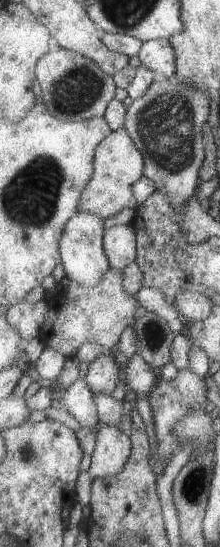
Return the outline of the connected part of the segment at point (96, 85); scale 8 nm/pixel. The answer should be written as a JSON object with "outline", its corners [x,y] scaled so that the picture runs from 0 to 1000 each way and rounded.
{"outline":[[[259,82],[173,117],[168,146],[186,152],[195,183],[227,205],[327,227],[477,214],[536,165],[523,141],[486,135],[436,110]]]}

